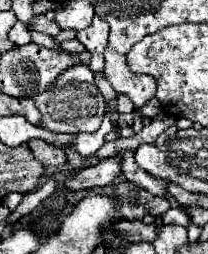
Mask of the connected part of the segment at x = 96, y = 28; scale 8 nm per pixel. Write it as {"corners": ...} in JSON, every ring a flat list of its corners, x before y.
{"corners":[[95,16,91,26,87,26,85,30,77,32,77,40,91,52,91,54,103,54,103,50,107,48,107,34,109,34,109,26]]}

